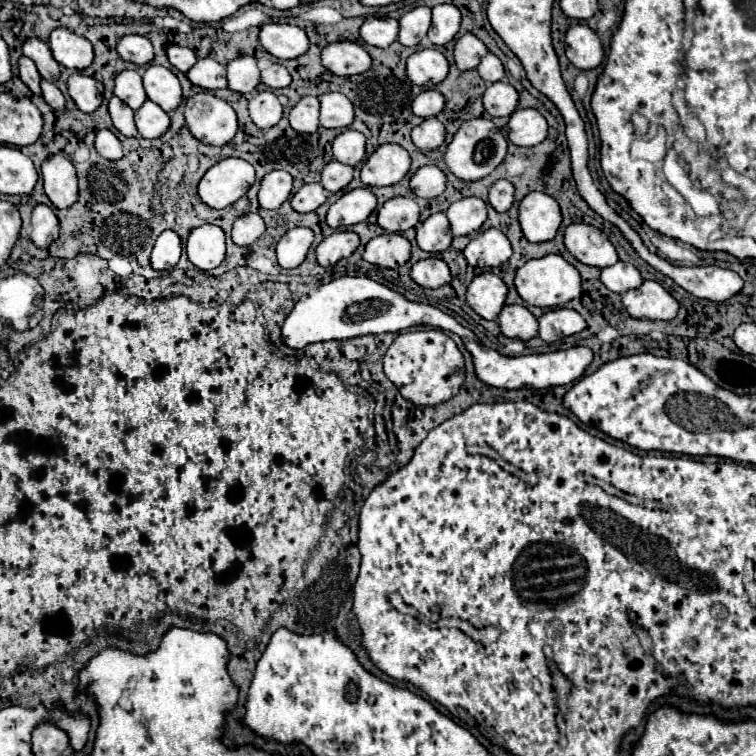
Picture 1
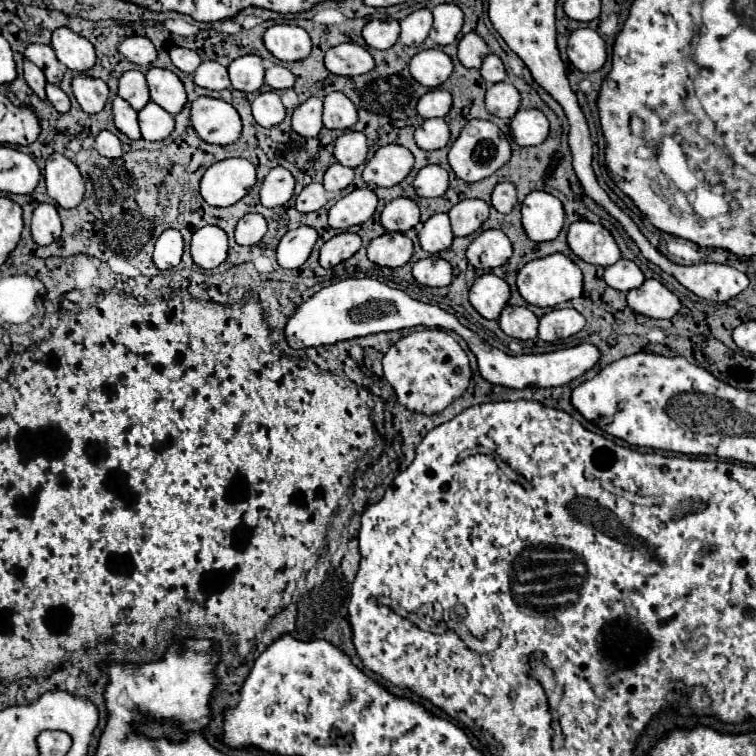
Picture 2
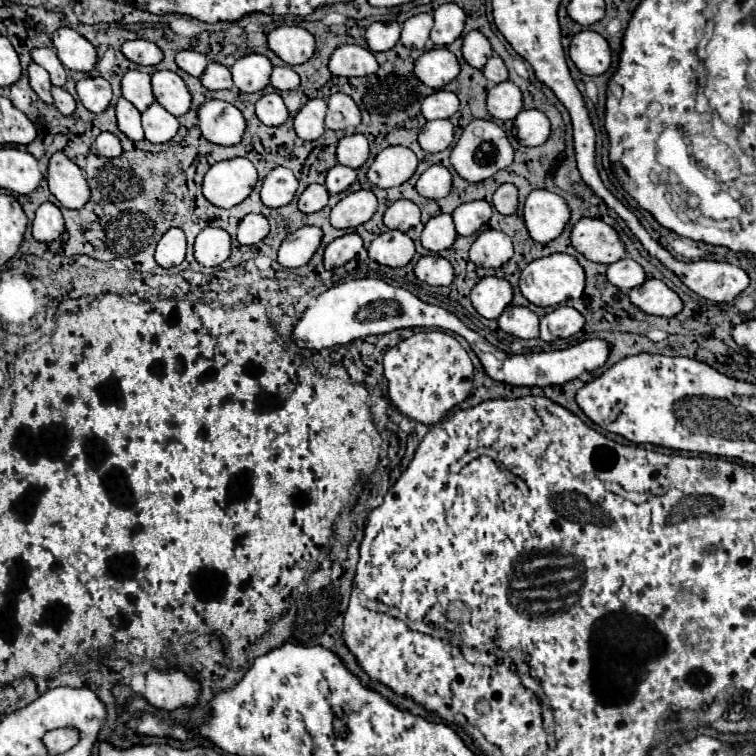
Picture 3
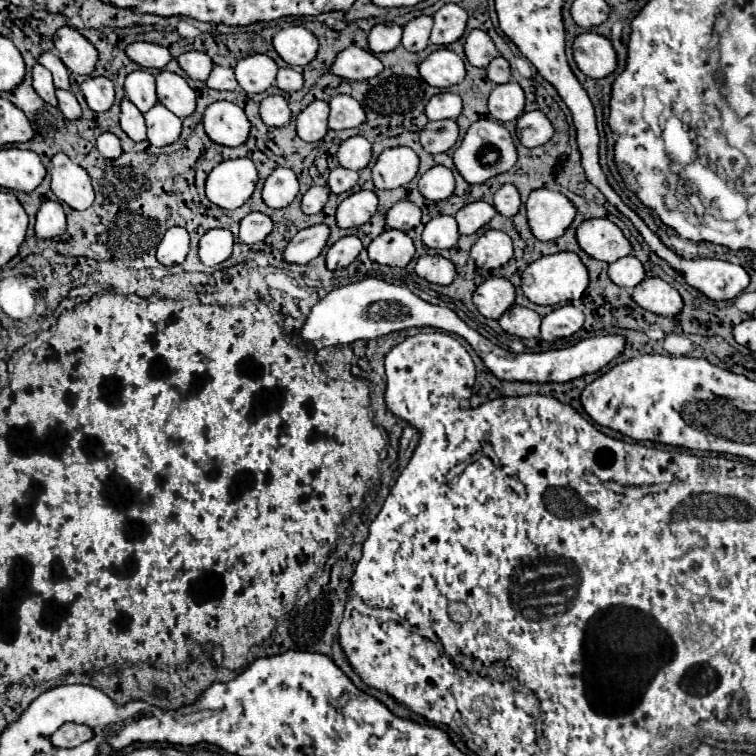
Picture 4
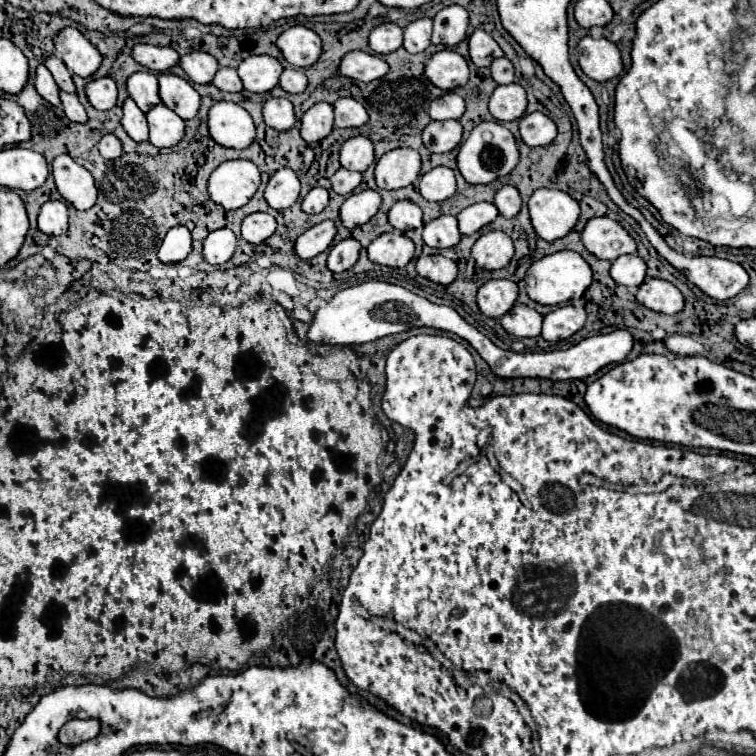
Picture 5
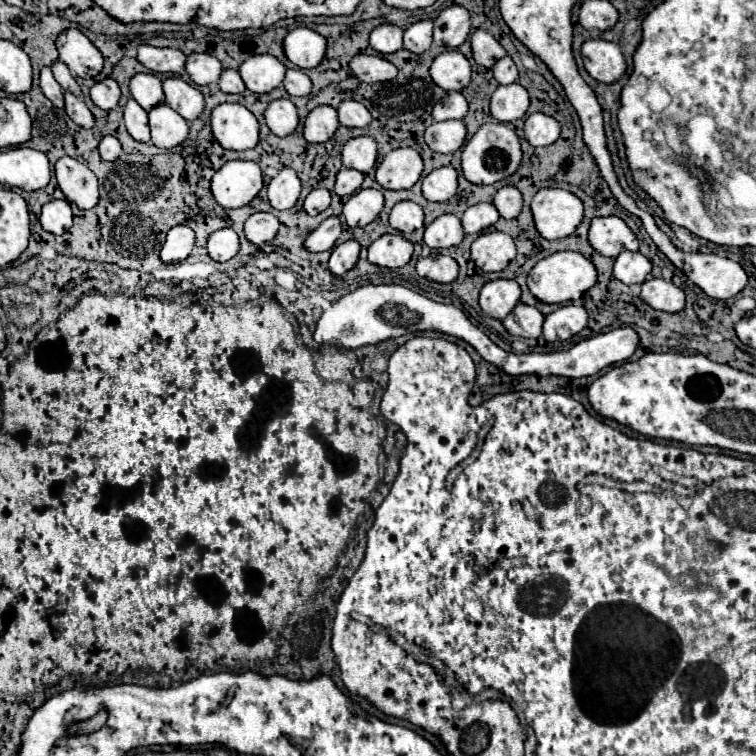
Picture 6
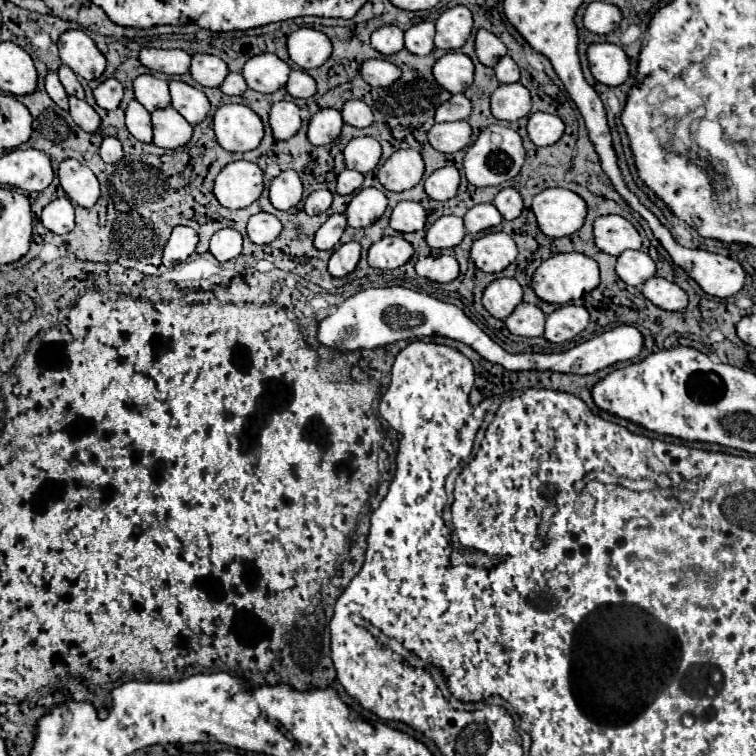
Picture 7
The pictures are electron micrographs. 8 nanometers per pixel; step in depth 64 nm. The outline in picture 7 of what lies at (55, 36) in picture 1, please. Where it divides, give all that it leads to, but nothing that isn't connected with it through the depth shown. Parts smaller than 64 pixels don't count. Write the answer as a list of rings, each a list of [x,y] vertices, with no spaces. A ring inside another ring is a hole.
[[[68,30],[58,40],[62,64],[72,68],[84,80],[96,80],[106,68],[104,54],[84,30]]]

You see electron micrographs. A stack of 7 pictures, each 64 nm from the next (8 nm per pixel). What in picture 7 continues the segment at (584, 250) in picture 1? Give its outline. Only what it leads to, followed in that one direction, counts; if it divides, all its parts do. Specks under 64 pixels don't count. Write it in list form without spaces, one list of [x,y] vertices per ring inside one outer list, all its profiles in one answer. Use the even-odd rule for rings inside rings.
[[[600,216],[594,222],[594,242],[602,252],[612,256],[618,256],[628,248],[640,250],[642,246],[638,230],[622,216]]]

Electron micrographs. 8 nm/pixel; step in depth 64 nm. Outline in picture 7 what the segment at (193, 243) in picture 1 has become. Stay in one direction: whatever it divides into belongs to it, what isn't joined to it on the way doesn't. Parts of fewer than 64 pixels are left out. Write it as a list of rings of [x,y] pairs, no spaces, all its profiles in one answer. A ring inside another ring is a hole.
[[[224,228],[216,232],[210,240],[210,254],[218,262],[228,262],[242,252],[242,236],[234,228]]]

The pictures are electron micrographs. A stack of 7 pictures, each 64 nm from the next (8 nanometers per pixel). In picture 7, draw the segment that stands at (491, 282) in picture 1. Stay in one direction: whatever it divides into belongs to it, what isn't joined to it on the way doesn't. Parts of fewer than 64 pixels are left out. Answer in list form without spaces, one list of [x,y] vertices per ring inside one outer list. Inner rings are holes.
[[[514,278],[494,280],[482,296],[484,308],[498,320],[506,320],[522,302],[522,286]]]

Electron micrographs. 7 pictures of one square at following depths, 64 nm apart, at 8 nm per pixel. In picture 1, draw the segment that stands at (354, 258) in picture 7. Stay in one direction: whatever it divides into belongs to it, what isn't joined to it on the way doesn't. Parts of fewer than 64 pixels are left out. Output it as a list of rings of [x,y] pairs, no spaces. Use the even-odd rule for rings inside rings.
[[[346,230],[346,232],[334,232],[332,236],[324,238],[316,248],[316,258],[320,266],[332,266],[342,258],[348,258],[354,254],[354,250],[360,246],[358,234]]]

